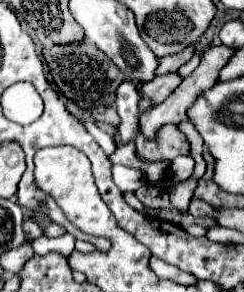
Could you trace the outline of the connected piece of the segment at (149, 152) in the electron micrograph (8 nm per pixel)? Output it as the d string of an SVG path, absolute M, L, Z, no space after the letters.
M167 124L165 128L161 128L161 132L157 132L157 136L153 140L149 140L139 130L139 134L135 138L135 146L137 146L137 152L145 160L151 160L151 162L173 160L179 154L185 154L185 156L191 154L191 144L187 144L187 138L173 124Z

